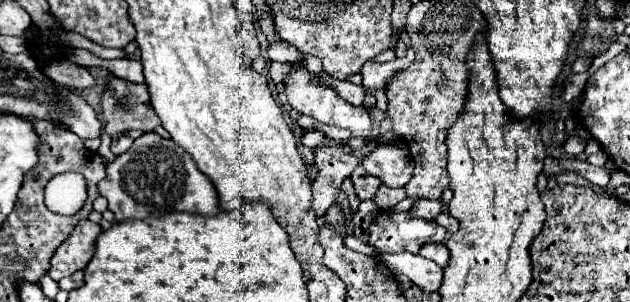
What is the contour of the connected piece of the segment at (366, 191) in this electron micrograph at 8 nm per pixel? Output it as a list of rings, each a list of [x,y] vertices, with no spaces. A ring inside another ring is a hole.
[[[361,165],[355,167],[355,171],[351,173],[351,179],[353,179],[353,187],[355,187],[355,191],[357,191],[361,201],[373,199],[375,193],[377,193],[377,187],[381,185],[381,181],[377,177],[365,175],[365,169]]]

